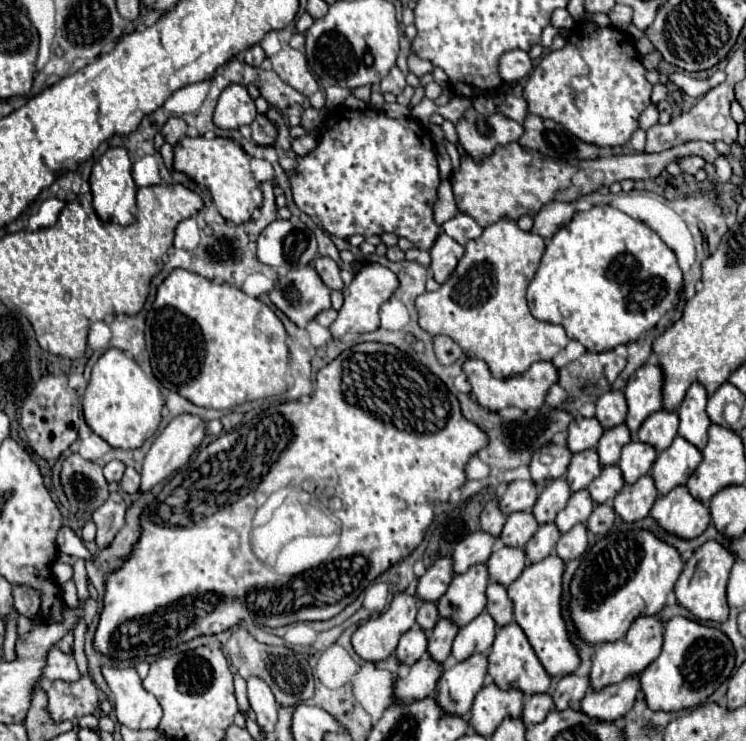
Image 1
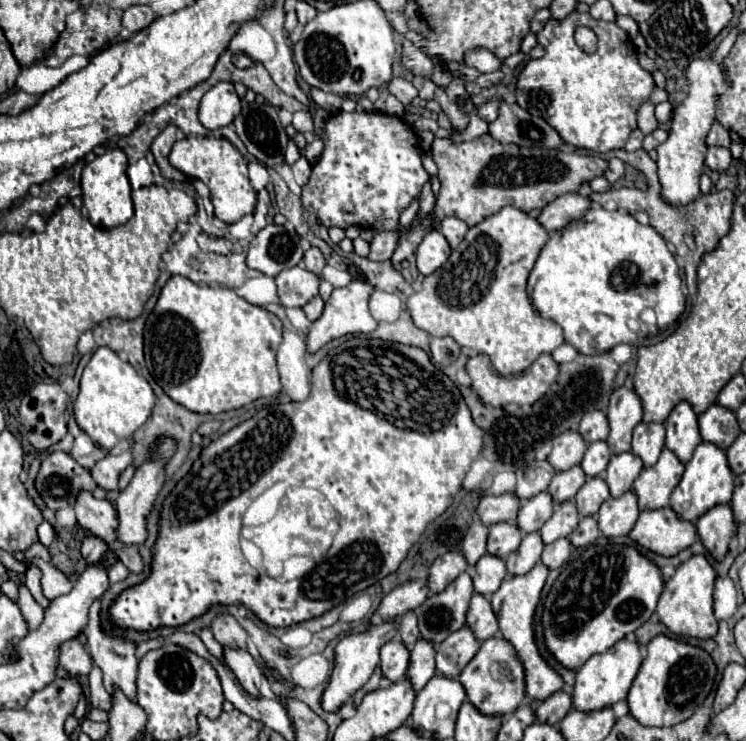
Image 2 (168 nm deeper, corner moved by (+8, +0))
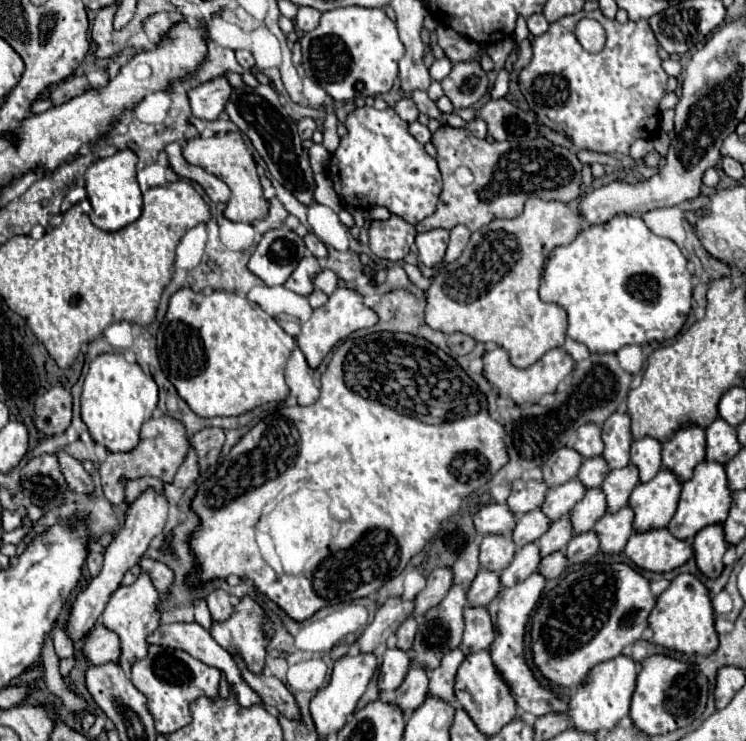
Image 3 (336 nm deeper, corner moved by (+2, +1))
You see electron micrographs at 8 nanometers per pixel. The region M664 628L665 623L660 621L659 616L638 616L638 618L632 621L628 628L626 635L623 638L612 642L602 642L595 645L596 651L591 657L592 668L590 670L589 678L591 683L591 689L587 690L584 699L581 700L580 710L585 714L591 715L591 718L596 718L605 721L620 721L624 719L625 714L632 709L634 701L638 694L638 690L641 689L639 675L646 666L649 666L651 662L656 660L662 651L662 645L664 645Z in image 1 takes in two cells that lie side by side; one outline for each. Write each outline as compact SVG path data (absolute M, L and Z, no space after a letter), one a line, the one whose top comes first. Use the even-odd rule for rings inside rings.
M657 615L638 616L632 621L623 638L597 643L596 651L591 657L592 668L589 674L591 689L600 690L609 684L617 684L628 676L640 675L644 668L660 655L664 645L664 628L665 623L662 623Z
M639 675L628 676L600 690L588 689L581 700L580 710L591 715L591 718L620 721L632 709L640 689Z

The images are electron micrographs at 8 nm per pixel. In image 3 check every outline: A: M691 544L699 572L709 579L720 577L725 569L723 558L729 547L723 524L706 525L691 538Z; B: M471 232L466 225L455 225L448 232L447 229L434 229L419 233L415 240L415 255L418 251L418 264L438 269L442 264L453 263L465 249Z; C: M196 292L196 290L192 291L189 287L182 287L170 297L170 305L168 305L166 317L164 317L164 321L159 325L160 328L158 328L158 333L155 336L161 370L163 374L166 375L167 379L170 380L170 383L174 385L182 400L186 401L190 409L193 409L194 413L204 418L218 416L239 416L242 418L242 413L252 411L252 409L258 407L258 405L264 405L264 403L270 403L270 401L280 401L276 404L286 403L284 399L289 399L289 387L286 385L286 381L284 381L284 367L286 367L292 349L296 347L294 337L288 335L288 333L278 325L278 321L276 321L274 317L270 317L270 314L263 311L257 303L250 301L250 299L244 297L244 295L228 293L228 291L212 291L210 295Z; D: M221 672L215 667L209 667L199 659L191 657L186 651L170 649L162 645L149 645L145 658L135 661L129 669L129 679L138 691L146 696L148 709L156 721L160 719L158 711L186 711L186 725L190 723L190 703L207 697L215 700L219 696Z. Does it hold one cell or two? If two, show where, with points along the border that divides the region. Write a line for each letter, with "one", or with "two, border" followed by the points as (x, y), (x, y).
A: one
B: two, border (449, 232), (446, 248), (443, 263)
C: one
D: one

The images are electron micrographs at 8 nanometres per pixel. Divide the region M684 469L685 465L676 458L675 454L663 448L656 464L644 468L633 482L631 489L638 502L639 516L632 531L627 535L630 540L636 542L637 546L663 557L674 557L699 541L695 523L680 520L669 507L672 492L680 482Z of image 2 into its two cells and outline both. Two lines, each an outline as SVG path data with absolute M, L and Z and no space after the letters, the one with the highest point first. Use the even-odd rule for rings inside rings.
M663 448L656 464L644 468L635 482L633 482L631 491L634 492L636 496L639 511L659 510L669 507L672 492L680 482L684 469L685 465L676 458L675 454Z
M666 507L659 510L643 510L639 511L636 524L632 527L632 531L627 534L630 540L636 542L637 546L650 552L656 552L663 557L674 557L679 552L692 546L694 542L699 541L696 533L695 523L680 520L673 512L672 508Z

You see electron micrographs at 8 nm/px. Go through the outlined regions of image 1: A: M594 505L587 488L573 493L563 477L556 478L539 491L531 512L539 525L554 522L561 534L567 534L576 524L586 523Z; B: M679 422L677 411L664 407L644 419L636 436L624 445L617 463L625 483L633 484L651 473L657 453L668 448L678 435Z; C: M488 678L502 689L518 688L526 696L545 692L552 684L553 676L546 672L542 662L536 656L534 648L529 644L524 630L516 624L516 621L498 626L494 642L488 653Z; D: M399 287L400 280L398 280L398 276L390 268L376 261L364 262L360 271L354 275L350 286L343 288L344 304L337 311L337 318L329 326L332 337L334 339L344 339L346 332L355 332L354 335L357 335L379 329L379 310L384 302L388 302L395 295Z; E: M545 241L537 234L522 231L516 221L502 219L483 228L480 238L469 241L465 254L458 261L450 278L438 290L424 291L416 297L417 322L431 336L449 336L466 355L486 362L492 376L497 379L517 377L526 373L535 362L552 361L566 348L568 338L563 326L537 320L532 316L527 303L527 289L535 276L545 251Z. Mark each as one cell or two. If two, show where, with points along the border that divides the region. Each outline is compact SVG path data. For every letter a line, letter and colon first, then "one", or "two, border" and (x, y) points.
A: two, border (573, 493), (555, 516), (554, 521)
B: two, border (634, 437), (649, 443), (657, 452)
C: one
D: one
E: one

